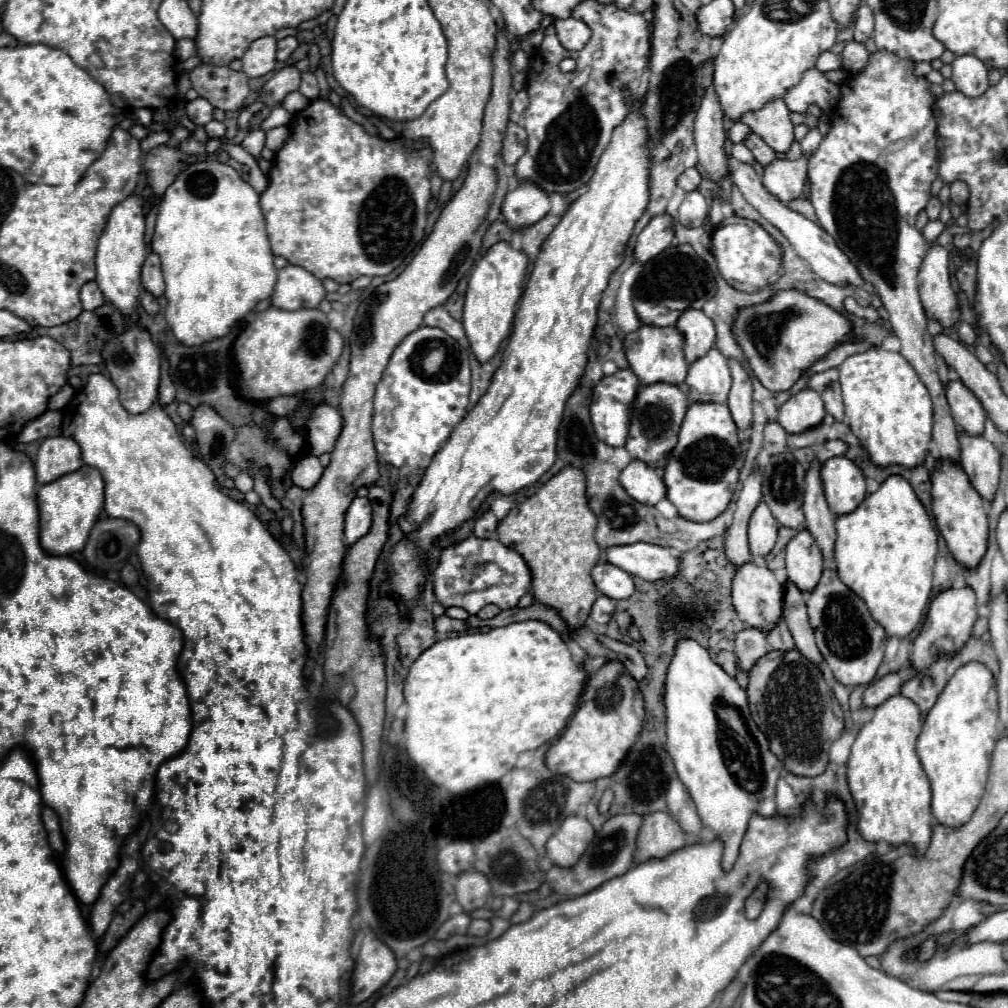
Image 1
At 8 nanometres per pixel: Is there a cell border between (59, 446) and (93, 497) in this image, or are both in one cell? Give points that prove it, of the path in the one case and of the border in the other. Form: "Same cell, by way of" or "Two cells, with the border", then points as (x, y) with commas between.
Two cells, with the border (37, 486), (44, 486), (45, 484), (55, 482), (57, 478), (62, 478), (65, 474), (77, 472), (84, 465)

